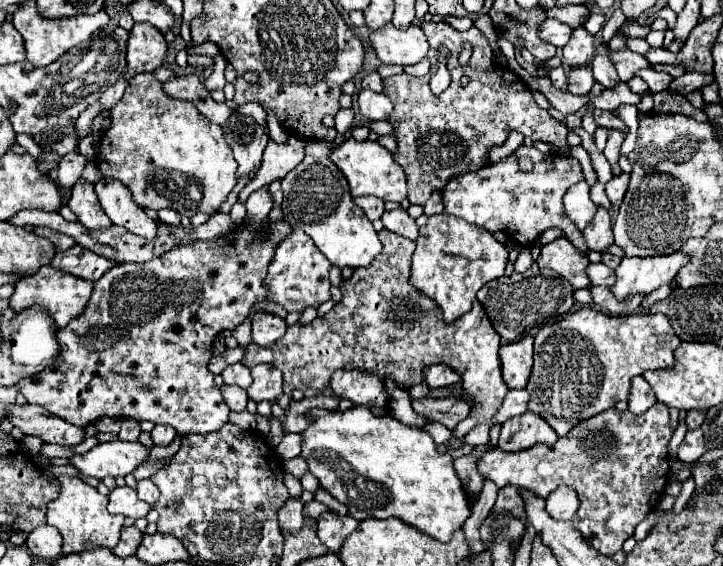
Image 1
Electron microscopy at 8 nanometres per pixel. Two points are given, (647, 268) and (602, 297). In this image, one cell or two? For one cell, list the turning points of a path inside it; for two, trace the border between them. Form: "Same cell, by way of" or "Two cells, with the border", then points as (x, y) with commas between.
Two cells, with the border (610, 288), (619, 301), (624, 301), (630, 298), (631, 295), (636, 294), (645, 294), (646, 296)

